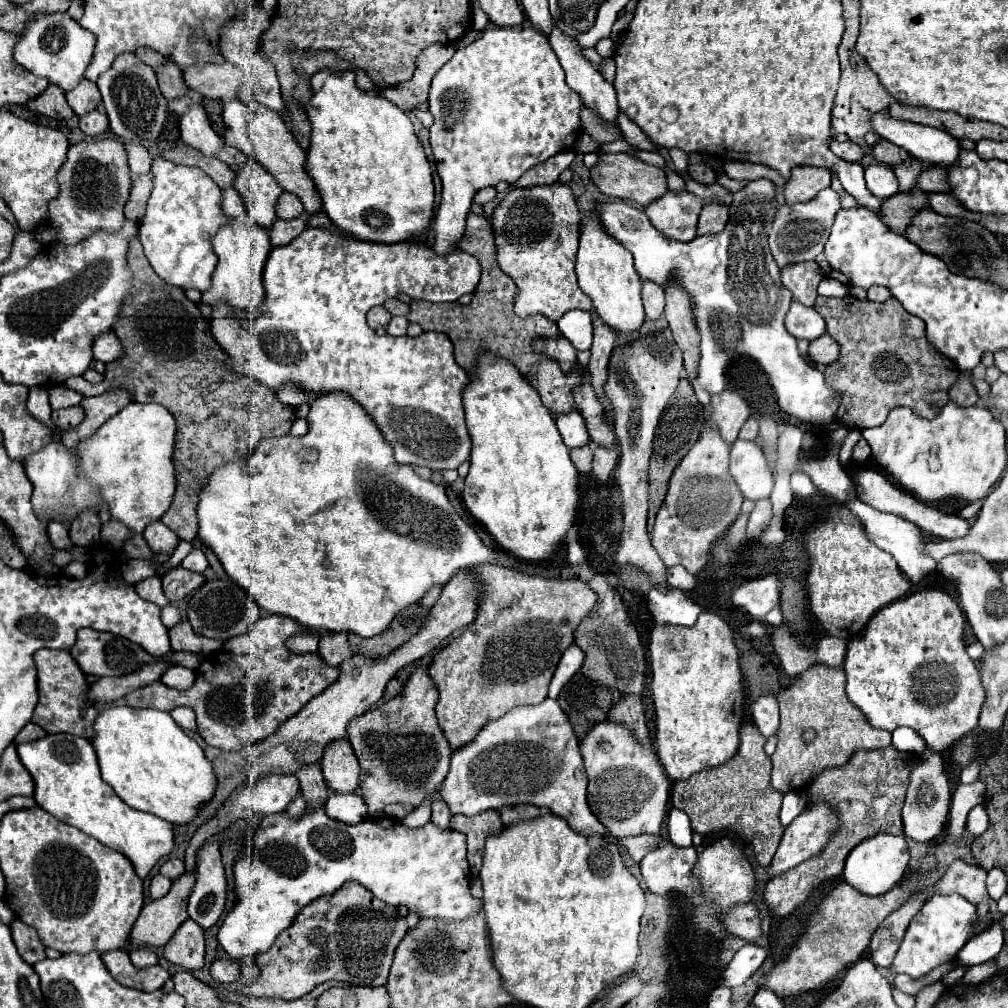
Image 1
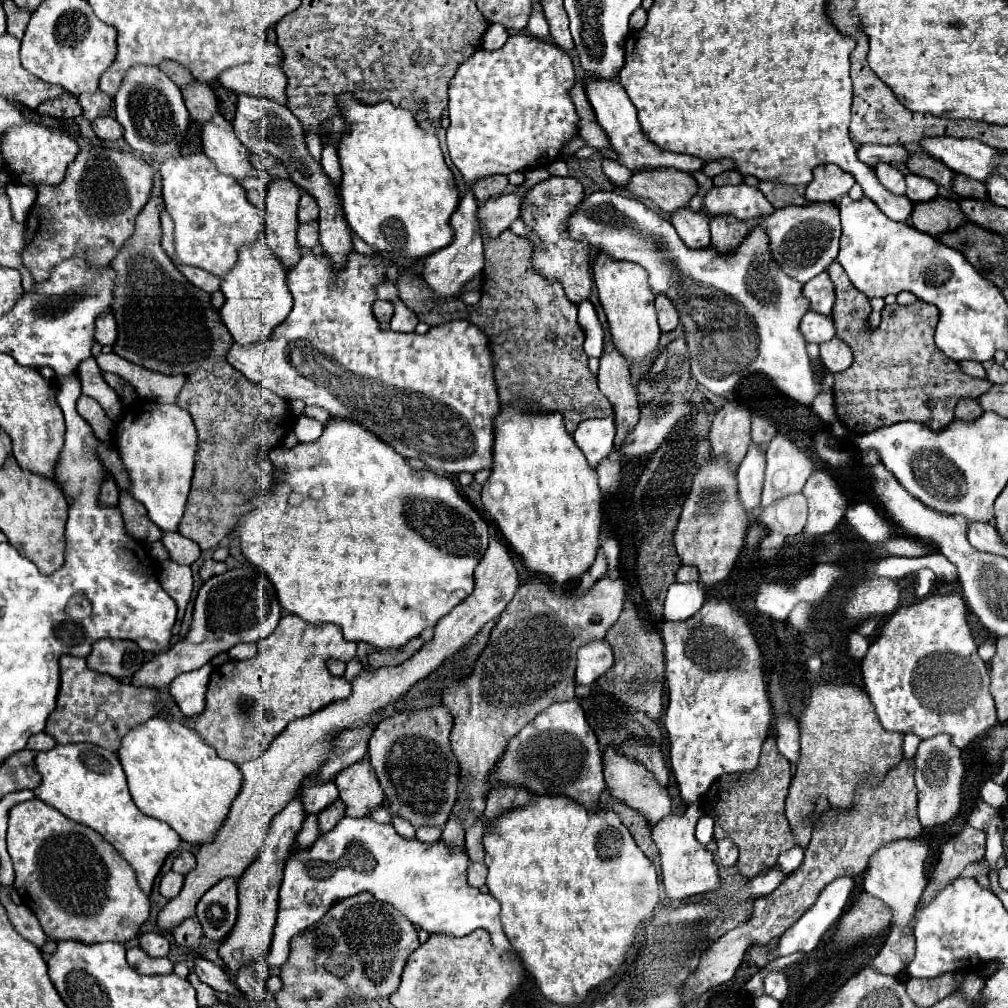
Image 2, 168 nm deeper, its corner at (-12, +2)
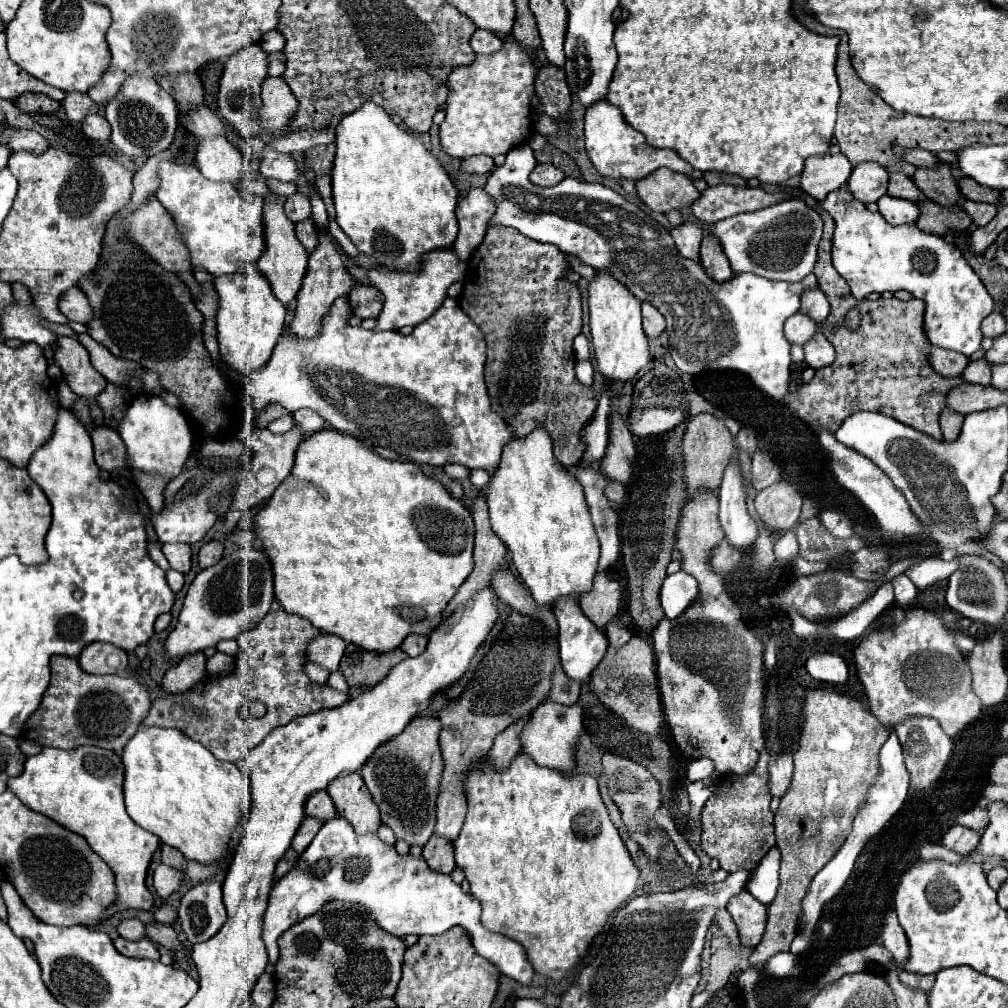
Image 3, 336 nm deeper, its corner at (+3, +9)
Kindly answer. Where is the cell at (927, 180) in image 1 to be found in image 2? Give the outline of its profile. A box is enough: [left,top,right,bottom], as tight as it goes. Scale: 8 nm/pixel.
[953,176,987,200]

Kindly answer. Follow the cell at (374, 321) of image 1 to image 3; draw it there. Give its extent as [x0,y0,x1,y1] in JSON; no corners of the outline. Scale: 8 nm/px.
[348,285,384,319]

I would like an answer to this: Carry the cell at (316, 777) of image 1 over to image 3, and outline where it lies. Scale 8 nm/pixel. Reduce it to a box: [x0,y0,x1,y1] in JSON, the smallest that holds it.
[292,817,322,853]

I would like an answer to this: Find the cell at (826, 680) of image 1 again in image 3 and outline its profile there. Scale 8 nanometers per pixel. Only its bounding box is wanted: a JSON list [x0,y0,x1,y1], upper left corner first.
[750,687,888,967]

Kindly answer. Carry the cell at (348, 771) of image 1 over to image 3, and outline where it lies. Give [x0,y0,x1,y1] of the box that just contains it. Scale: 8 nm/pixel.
[328,773,380,833]

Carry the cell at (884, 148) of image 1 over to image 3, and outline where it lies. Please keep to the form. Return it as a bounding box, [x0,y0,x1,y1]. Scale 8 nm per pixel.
[912,163,962,205]

